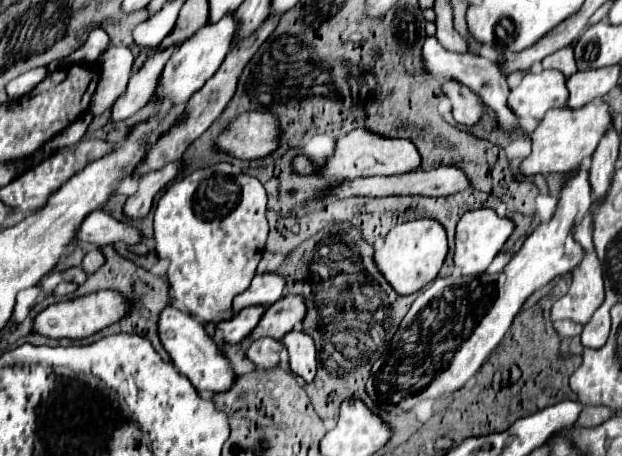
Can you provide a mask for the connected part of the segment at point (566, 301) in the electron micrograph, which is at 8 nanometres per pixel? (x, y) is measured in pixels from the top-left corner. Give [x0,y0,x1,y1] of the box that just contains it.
[552,212,604,324]

